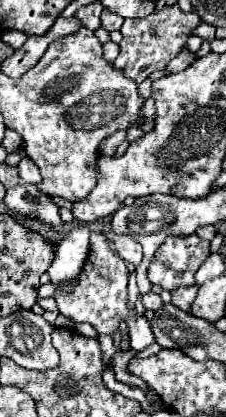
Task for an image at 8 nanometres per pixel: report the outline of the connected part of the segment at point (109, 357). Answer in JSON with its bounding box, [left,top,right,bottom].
[98,336,146,392]

